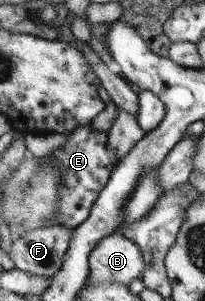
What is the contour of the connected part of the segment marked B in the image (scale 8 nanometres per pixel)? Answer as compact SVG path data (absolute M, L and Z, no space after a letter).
M120 233L101 238L88 255L89 283L122 283L140 279L144 261L136 245Z

